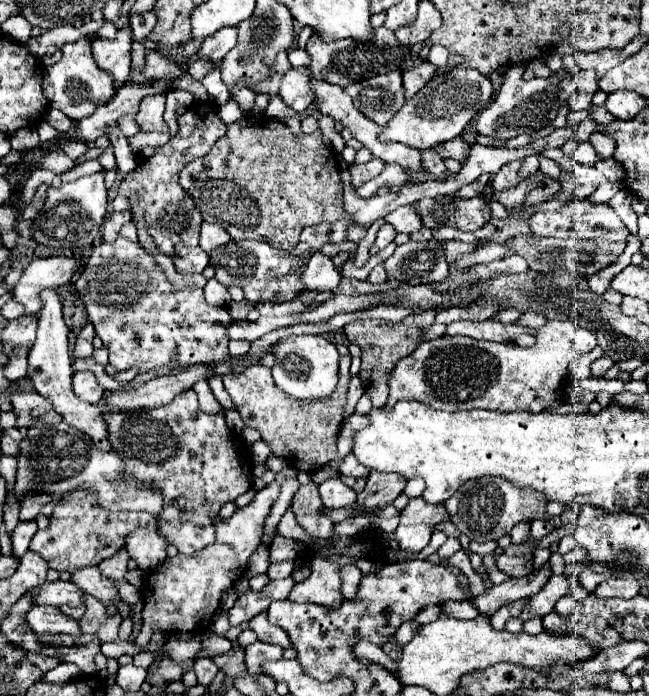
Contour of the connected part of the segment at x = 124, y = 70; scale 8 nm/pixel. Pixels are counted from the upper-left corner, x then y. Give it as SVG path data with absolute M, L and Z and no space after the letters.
M130 26L120 28L116 38L96 38L92 42L92 54L96 64L116 76L116 86L124 86L130 74L130 52L132 52L132 30Z

